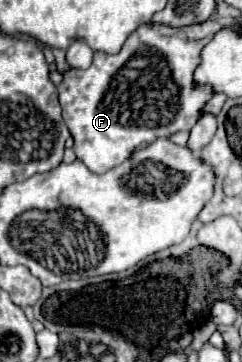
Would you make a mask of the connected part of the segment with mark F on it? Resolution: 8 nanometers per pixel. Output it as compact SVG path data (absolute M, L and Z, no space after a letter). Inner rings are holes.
M206 20L196 26L170 28L144 24L128 36L122 50L114 56L96 52L88 70L68 70L58 94L62 98L62 116L74 138L74 152L92 172L102 174L112 166L122 164L134 150L146 148L156 138L166 138L178 130L190 130L202 114L202 106L212 98L210 86L194 86L192 74L200 64L200 50L206 46L216 30L222 26L214 20Z

